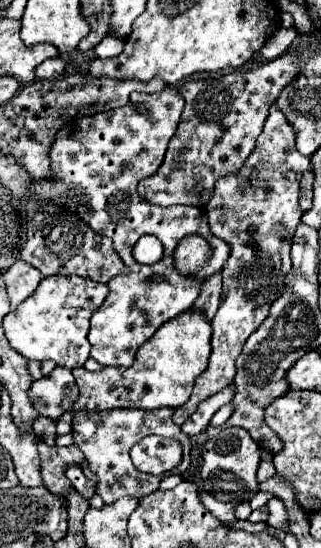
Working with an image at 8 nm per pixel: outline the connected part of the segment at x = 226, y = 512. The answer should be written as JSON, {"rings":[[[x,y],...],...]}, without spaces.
{"rings":[[[200,492],[200,500],[206,506],[206,510],[212,512],[218,520],[222,520],[222,522],[236,522],[238,520],[234,514],[234,504],[222,504],[218,500],[212,500],[212,496],[206,492]]]}

